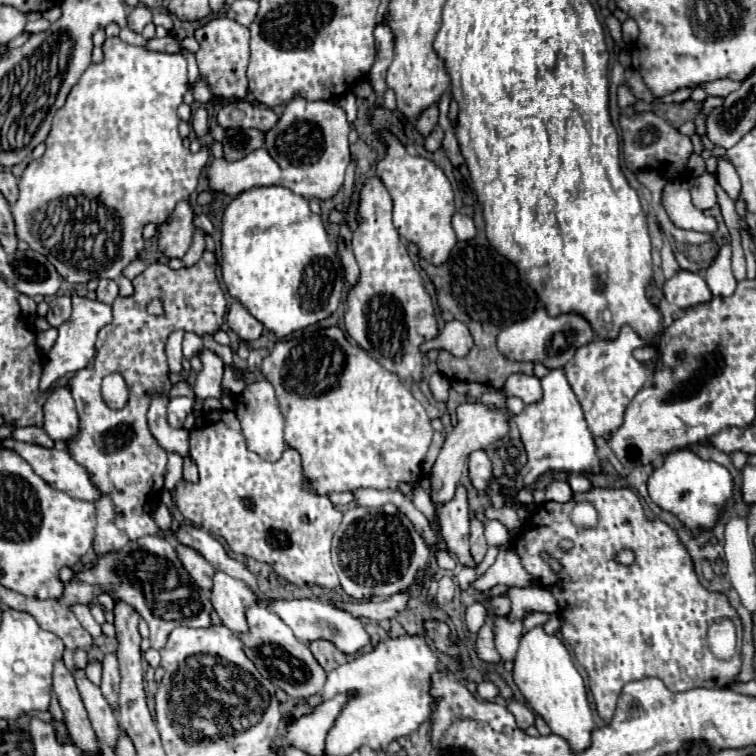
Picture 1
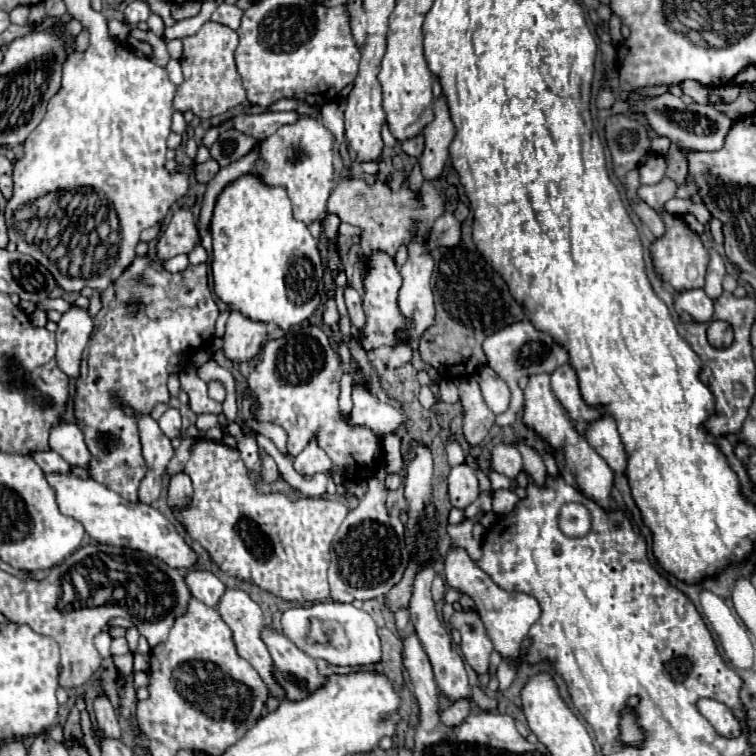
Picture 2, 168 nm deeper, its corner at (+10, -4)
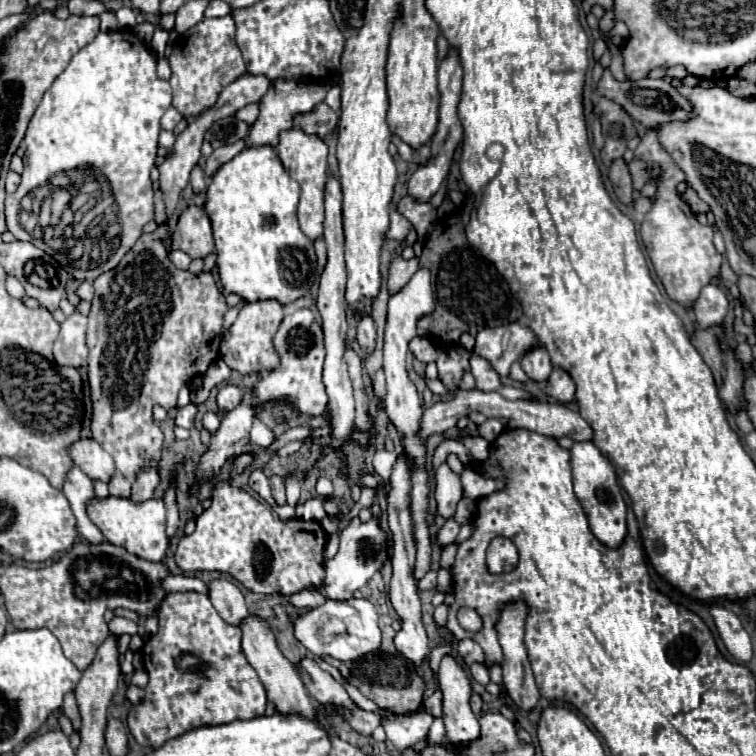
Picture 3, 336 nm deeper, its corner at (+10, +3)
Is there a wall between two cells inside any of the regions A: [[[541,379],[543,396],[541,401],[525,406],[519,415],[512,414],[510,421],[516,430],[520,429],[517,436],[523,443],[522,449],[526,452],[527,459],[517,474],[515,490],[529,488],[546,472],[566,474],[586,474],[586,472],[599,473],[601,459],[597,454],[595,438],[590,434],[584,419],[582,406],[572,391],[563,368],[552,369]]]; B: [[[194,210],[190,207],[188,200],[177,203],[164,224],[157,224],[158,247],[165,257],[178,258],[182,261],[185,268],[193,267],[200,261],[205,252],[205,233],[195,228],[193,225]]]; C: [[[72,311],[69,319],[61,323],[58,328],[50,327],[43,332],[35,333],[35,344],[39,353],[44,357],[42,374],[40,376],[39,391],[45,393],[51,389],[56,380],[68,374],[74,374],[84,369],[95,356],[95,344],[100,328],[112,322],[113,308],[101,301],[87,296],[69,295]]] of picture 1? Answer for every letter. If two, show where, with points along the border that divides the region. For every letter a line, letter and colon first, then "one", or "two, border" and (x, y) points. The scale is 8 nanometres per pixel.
A: one
B: two, border (195, 228), (191, 244), (181, 257), (181, 260)
C: two, border (57, 328), (57, 337), (44, 357)

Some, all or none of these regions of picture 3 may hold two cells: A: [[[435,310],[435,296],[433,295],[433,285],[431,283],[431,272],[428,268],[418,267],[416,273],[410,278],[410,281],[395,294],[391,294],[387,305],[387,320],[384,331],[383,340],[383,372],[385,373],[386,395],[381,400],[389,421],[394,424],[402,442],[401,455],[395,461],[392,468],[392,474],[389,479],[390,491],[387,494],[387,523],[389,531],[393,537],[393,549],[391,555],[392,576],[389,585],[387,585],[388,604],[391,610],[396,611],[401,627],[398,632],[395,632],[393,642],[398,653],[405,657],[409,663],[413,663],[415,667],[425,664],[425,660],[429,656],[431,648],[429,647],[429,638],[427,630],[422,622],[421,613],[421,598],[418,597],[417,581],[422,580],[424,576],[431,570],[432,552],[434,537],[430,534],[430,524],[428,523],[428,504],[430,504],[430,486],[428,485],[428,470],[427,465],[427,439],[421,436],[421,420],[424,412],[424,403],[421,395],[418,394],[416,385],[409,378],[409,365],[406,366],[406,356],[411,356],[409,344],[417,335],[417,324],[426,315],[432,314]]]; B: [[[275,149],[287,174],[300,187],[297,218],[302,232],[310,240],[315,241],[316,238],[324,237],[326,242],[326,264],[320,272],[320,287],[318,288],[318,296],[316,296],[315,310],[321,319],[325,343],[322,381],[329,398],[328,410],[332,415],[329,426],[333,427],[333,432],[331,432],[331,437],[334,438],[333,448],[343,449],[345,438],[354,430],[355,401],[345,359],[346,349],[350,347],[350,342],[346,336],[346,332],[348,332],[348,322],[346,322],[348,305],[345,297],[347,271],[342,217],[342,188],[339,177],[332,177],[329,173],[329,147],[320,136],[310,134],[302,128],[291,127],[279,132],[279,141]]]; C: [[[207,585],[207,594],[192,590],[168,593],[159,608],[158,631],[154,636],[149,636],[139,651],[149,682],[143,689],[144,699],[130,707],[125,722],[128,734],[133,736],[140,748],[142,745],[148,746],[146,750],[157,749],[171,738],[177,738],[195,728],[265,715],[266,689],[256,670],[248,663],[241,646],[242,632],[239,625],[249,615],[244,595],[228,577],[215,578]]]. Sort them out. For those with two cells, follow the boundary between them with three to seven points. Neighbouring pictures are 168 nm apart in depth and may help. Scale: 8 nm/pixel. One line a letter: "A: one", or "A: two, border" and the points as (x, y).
A: two, border (401, 456), (404, 456), (410, 463), (408, 495), (415, 546), (413, 577), (416, 581)
B: two, border (329, 174), (324, 186), (323, 236)
C: two, border (207, 594), (209, 602), (217, 613), (225, 621), (238, 626)

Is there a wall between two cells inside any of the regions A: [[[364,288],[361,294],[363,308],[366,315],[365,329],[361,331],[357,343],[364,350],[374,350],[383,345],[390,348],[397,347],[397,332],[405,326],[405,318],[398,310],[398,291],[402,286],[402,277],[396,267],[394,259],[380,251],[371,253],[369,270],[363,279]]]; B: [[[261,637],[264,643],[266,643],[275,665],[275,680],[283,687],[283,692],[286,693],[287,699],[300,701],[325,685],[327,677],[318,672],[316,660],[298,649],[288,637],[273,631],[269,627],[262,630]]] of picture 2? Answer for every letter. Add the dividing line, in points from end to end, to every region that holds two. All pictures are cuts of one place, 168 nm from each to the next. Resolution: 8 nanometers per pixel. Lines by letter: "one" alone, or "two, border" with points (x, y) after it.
A: one
B: one

